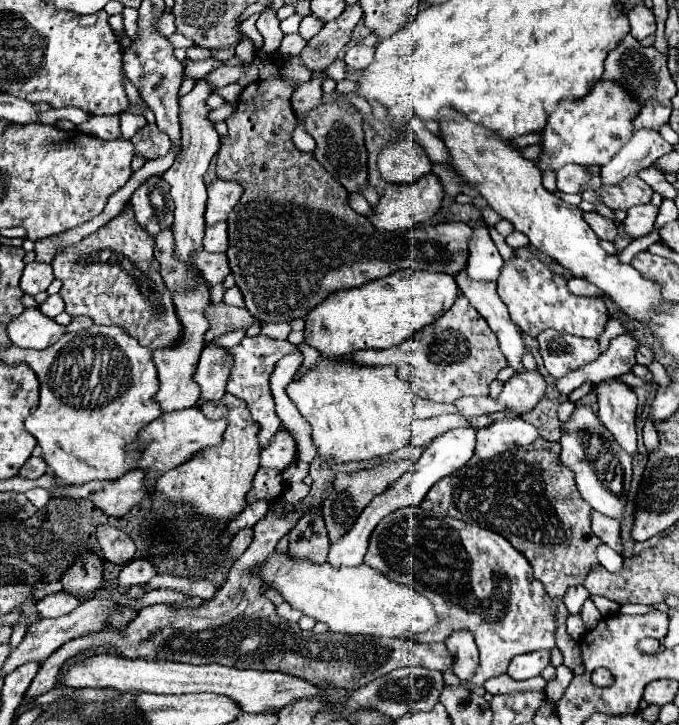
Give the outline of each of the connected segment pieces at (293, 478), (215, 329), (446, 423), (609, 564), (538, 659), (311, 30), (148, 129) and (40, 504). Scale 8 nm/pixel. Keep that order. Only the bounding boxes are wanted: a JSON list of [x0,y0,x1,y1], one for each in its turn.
[[282,460,308,486],[206,302,258,342],[412,414,470,446],[598,546,622,572],[508,650,550,680],[298,15,323,41],[130,124,172,160],[26,488,50,510]]

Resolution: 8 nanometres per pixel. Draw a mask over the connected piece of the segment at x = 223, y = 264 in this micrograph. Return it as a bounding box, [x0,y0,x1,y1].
[192,252,230,286]

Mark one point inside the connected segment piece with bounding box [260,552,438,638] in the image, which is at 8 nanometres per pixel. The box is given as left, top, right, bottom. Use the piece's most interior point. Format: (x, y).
(359, 600)

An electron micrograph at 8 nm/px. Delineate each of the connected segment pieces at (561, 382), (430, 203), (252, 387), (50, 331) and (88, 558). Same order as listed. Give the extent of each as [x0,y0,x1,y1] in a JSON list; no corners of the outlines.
[[556,334,638,396],[368,172,444,232],[226,334,300,448],[8,308,66,350],[60,554,104,602]]

